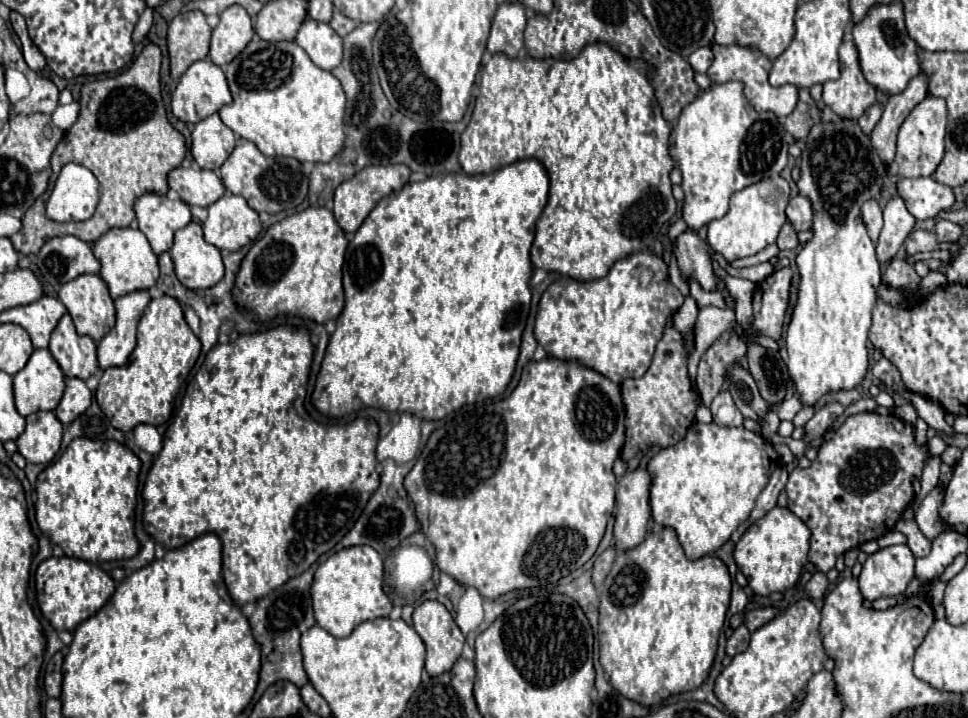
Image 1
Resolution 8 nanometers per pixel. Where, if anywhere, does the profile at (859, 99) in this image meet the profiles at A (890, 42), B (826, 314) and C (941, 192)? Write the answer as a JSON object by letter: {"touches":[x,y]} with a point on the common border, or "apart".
{"A":{"touches":[860,65]},"B":{"touches":[848,118]},"C":"apart"}

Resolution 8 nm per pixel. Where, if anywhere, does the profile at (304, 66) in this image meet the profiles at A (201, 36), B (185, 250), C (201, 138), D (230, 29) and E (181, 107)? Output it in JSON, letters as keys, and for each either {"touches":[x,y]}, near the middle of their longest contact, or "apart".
{"A":"apart","B":"apart","C":{"touches":[227,126]},"D":{"touches":[240,51]},"E":{"touches":[228,88]}}

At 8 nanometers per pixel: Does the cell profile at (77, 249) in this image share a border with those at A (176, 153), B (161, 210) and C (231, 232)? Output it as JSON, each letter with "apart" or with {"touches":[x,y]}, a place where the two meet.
{"A":{"touches":[62,235]},"B":"apart","C":"apart"}

